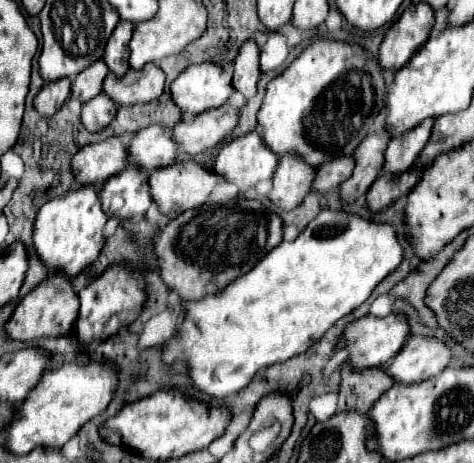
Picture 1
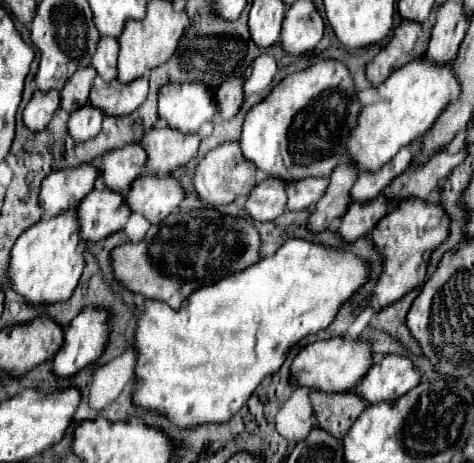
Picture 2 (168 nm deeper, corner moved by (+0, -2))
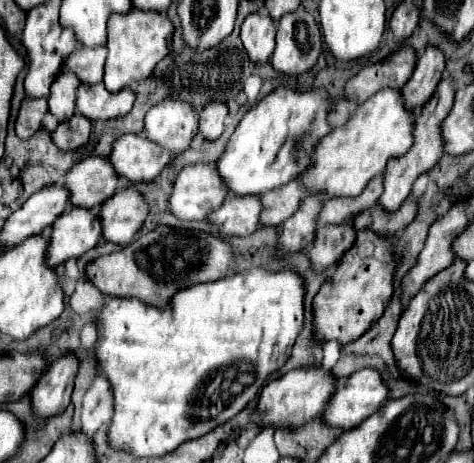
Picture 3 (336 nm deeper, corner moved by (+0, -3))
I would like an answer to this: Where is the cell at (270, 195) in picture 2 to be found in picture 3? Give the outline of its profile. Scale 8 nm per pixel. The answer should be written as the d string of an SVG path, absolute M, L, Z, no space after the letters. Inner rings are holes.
M228 197L208 219L218 225L220 235L250 235L260 227L260 197Z

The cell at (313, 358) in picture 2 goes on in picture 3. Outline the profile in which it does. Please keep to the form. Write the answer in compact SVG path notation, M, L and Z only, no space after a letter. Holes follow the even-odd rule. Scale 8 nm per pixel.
M322 365L292 369L280 379L264 385L252 419L262 427L298 427L322 413L324 405L328 405L328 397L332 397L332 389L336 389L336 375L330 369L324 369Z

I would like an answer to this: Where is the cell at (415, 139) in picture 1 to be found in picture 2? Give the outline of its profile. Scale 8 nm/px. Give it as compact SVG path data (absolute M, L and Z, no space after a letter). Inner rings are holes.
M404 148L404 152L400 152L396 160L390 160L388 164L384 164L380 172L372 172L372 176L368 176L368 172L360 172L356 184L350 190L350 200L364 202L364 200L376 198L396 176L400 176L400 172L404 172L404 168L410 164L410 158L412 158L410 148Z

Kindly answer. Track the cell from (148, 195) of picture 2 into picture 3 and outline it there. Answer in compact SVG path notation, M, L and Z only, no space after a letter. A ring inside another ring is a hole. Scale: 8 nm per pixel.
M134 187L116 191L108 201L102 203L100 211L104 239L118 245L132 243L148 213L150 205L140 191Z

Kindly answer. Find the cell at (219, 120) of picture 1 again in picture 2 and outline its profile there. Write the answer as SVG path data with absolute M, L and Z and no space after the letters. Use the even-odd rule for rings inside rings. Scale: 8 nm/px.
M160 120L140 138L140 146L146 150L146 170L150 174L168 174L196 156L200 136L188 136L168 128Z

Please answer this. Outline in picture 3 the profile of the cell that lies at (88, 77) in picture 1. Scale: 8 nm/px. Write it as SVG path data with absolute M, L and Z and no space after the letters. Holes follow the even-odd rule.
M66 69L56 77L48 97L48 109L60 121L66 121L76 113L76 89L80 87L80 79Z

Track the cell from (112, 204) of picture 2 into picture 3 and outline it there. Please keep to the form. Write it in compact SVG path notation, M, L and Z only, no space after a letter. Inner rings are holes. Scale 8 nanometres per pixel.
M72 207L60 215L52 225L50 245L48 245L48 263L60 265L68 259L78 259L86 251L94 249L102 239L100 215L94 209L76 209Z

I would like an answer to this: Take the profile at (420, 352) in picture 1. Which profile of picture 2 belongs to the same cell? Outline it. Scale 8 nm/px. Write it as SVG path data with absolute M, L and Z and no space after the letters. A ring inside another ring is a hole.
M390 354L370 366L366 376L354 388L354 394L366 404L394 402L416 384L420 384L420 372L412 366L412 362Z

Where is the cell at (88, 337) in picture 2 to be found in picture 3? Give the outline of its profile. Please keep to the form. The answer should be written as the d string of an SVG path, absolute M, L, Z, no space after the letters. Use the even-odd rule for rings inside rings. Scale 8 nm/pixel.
M72 353L58 357L32 389L32 407L38 417L46 419L64 411L70 403L80 359Z

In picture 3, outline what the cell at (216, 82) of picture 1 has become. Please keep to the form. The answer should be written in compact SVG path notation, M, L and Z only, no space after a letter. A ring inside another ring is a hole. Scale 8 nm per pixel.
M166 97L156 103L144 119L144 135L172 155L188 149L198 133L198 111L186 101Z

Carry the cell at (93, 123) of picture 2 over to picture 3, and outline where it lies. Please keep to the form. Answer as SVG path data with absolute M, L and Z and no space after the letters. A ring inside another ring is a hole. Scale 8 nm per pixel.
M76 113L72 119L62 121L56 131L52 131L52 139L62 151L76 151L88 143L90 133L92 133L92 121Z

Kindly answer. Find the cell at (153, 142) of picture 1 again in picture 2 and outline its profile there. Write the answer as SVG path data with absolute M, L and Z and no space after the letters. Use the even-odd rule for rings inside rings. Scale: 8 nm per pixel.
M128 144L124 148L106 152L98 164L98 178L112 192L128 192L132 180L144 170L144 150L140 144Z

